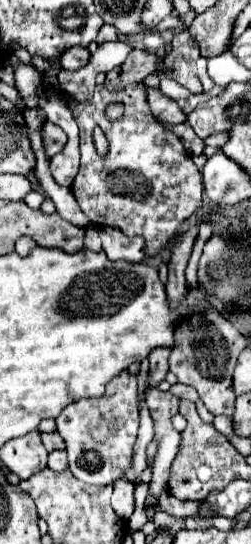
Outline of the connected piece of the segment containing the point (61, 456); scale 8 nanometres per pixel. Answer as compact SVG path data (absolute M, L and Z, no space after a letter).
M51 451L49 453L49 467L53 471L61 472L68 468L68 460L66 451Z

